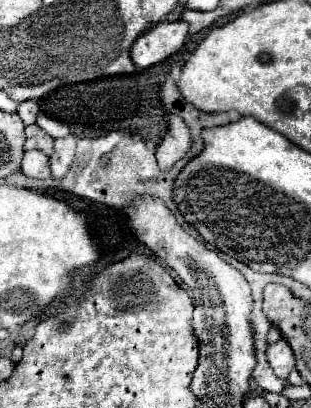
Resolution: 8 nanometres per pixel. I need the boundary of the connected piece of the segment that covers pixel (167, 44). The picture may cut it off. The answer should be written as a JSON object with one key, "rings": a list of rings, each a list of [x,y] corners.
{"rings":[[[163,21],[135,41],[135,45],[131,47],[131,59],[139,69],[149,69],[151,65],[165,61],[167,57],[177,53],[185,45],[187,37],[189,23]]]}

